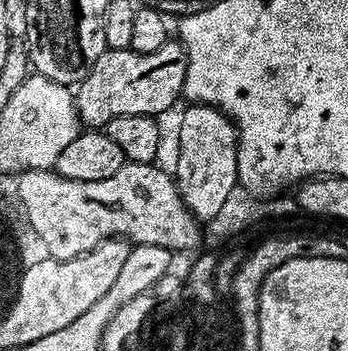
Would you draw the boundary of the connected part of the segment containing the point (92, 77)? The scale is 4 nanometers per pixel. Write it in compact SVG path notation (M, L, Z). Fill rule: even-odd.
M168 40L157 52L137 52L130 48L124 50L108 50L91 65L91 70L78 83L74 91L75 108L79 111L79 120L87 128L103 128L109 120L117 116L137 116L150 114L160 116L175 101L180 101L183 85L185 84L185 68L187 67L187 54L183 51L183 43L178 40Z

